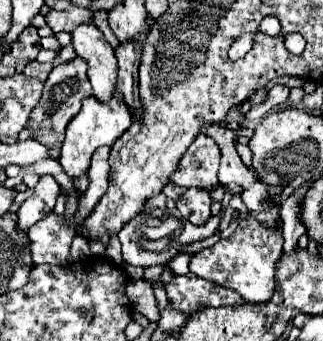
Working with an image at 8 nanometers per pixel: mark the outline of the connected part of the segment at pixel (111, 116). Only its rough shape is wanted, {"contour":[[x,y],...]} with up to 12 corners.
{"contour":[[112,97],[84,99],[60,149],[66,175],[88,173],[92,153],[132,125],[132,113]]}

